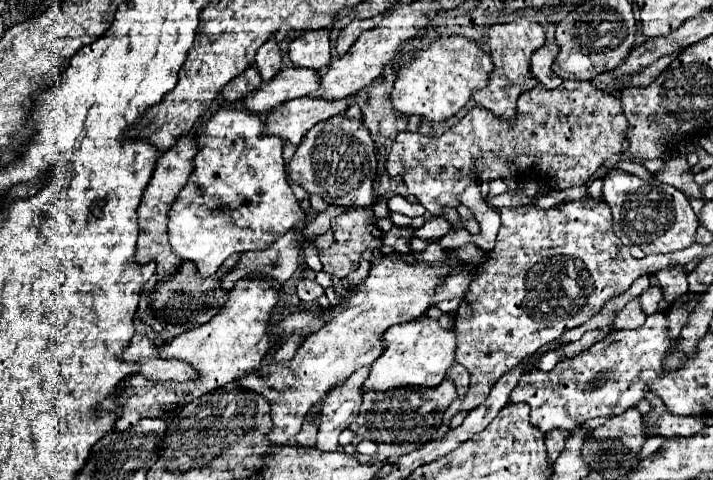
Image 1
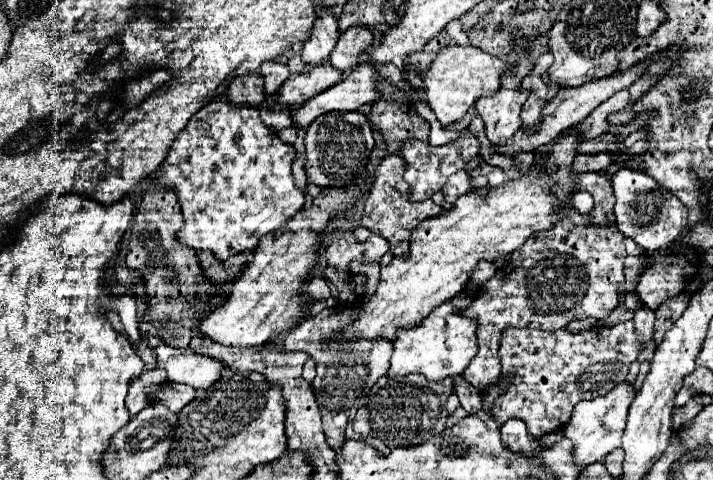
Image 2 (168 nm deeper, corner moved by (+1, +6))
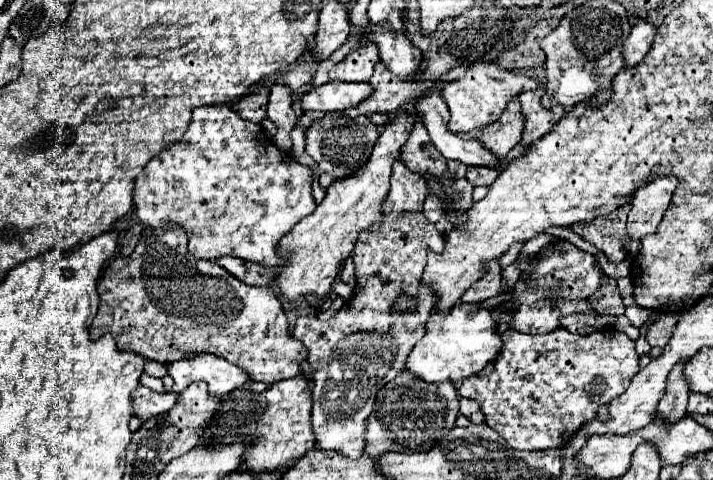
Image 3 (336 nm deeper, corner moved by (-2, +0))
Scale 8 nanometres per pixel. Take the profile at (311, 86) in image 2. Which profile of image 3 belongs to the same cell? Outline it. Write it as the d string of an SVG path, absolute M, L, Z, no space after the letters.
M329 82L325 86L313 88L311 92L301 96L303 110L319 110L319 112L337 112L355 108L367 96L371 96L373 88L367 82Z

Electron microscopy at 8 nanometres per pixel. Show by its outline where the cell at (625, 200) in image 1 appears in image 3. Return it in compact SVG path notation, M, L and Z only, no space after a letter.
M663 176L641 186L633 194L631 212L627 220L627 232L631 238L641 240L657 230L665 210L669 208L675 186L677 186L675 176Z

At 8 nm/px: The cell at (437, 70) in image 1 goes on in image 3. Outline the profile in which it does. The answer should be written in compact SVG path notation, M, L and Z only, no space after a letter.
M473 64L467 68L467 72L463 74L463 78L455 80L455 82L447 82L443 88L443 100L449 106L451 112L451 120L447 124L447 128L453 134L461 134L461 132L471 132L475 128L483 128L491 122L495 122L507 108L507 104L519 96L525 90L535 90L539 84L529 78L523 76L519 72L507 72L507 70L499 70L497 64Z

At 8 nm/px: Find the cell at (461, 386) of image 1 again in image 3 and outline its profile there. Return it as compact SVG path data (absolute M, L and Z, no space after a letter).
M461 398L461 414L467 416L471 422L483 422L483 418L485 418L479 404L475 400L467 400L467 398Z

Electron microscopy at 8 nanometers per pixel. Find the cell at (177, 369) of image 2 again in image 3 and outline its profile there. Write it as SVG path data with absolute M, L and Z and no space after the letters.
M215 354L191 356L189 360L179 360L169 364L167 370L175 382L171 388L173 392L181 392L189 384L205 380L213 396L223 396L251 382L251 378L247 376L247 372L243 372L243 368L237 368L235 364Z

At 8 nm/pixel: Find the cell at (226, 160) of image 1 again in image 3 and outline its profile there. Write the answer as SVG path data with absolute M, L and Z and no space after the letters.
M201 106L193 110L187 132L175 144L163 148L163 152L139 172L133 200L137 218L145 226L161 228L161 220L171 220L171 224L183 228L195 260L233 256L261 266L285 266L289 264L289 254L279 252L277 244L301 218L317 208L311 184L311 168L295 162L289 152L277 150L259 124L243 120L227 106Z

